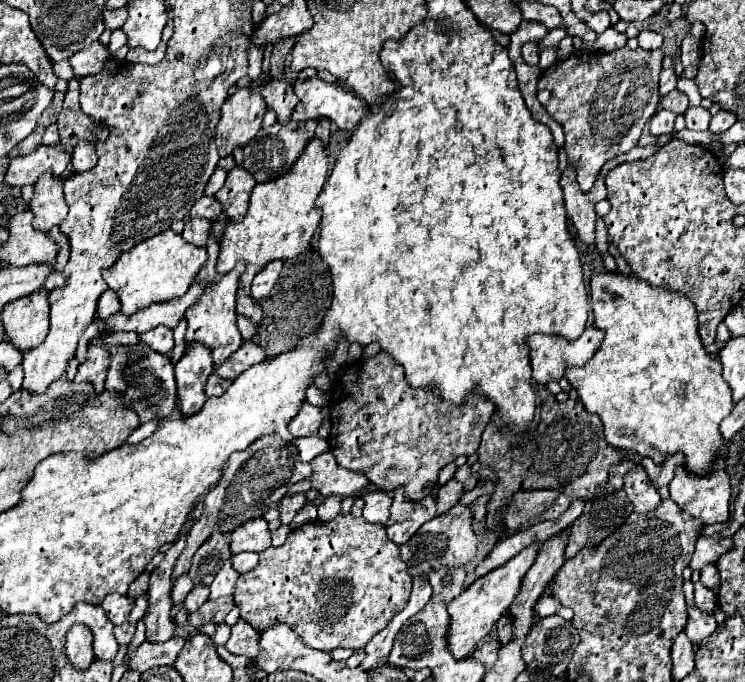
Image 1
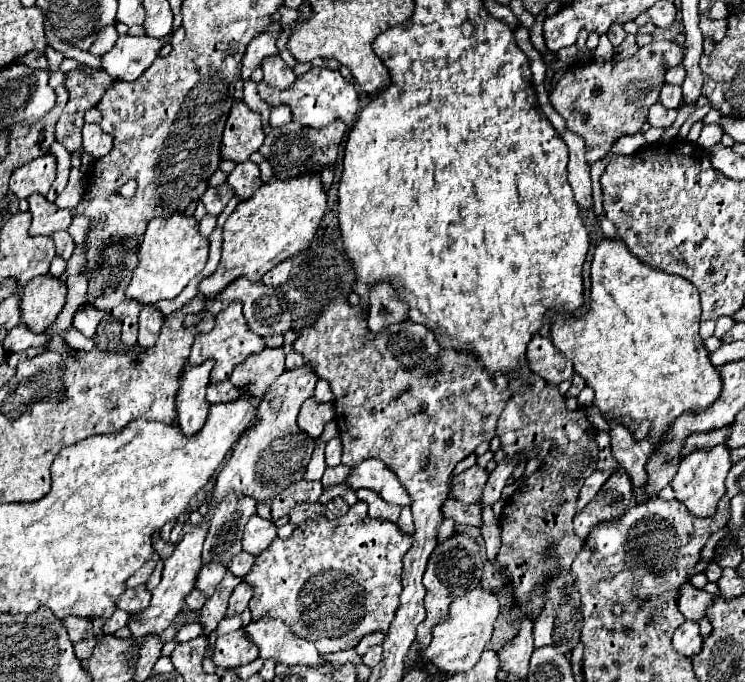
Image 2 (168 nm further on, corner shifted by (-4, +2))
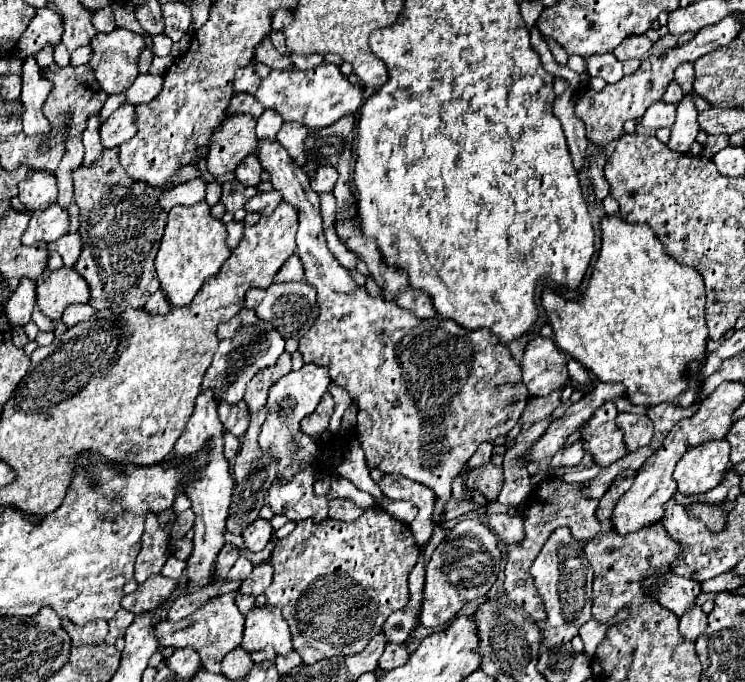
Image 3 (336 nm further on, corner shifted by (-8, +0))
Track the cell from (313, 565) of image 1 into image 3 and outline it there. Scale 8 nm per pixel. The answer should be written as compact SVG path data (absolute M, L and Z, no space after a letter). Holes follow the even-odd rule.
M369 507L365 509L365 513L357 519L357 521L351 521L351 523L343 523L343 521L335 521L335 519L323 519L321 523L313 523L311 519L307 521L299 521L295 531L281 539L277 543L277 547L273 549L271 553L271 565L273 565L273 583L267 587L265 591L265 597L267 597L267 603L273 605L273 607L279 607L281 613L283 613L283 619L287 621L289 629L291 629L291 635L293 635L293 647L295 651L303 657L303 663L307 665L313 665L317 661L321 661L323 657L333 657L333 655L341 655L341 657L347 657L347 655L355 655L359 651L363 651L367 647L367 643L381 631L383 623L387 621L387 617L395 611L399 611L401 607L405 607L409 603L409 589L407 589L407 577L409 573L413 571L417 559L419 559L419 545L415 543L413 535L411 535L411 529L409 525L405 523L399 523L397 519L393 519L391 515L387 515L383 509L377 509L377 507Z

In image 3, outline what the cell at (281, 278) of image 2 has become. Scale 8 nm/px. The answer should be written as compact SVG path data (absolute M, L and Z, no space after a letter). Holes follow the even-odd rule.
M291 255L291 259L287 259L287 263L283 263L283 267L275 275L277 283L301 281L301 279L303 279L303 265L301 265L301 259L297 255Z

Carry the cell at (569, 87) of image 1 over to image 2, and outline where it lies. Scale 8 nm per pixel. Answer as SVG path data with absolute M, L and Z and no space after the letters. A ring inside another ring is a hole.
M653 41L641 47L631 59L617 63L609 61L603 67L597 63L573 65L565 71L549 99L555 111L565 119L567 129L585 139L585 158L590 166L604 157L621 136L641 131L649 107L659 101L665 71L681 65L683 53L685 45L675 41Z

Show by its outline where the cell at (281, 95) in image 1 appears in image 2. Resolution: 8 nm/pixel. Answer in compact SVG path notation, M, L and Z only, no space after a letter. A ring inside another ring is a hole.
M267 57L267 61L263 61L261 65L263 75L269 85L275 85L279 89L285 89L291 85L291 81L295 81L295 73L283 63L281 57Z

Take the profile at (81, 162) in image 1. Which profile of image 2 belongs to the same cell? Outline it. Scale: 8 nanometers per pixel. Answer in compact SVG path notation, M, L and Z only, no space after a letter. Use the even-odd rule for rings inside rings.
M85 123L83 125L83 147L87 153L91 153L95 159L103 157L113 147L113 137L109 133L103 133L99 125Z

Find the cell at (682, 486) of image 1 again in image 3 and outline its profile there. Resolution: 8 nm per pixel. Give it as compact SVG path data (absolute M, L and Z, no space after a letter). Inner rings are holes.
M725 439L715 441L715 443L703 443L703 447L689 447L687 453L679 459L673 479L679 485L679 493L683 495L703 495L707 491L711 491L713 487L717 487L727 471L729 471L729 443Z

